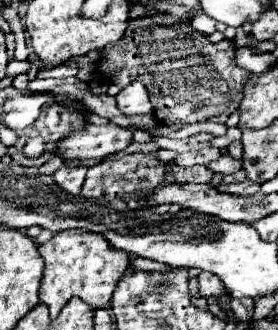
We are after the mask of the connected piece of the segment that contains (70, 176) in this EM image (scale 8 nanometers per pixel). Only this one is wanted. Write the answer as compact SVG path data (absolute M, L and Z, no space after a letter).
M62 167L62 169L58 169L54 175L54 181L62 187L62 189L66 189L68 193L80 193L80 189L82 189L82 183L84 183L84 179L86 179L86 167Z

